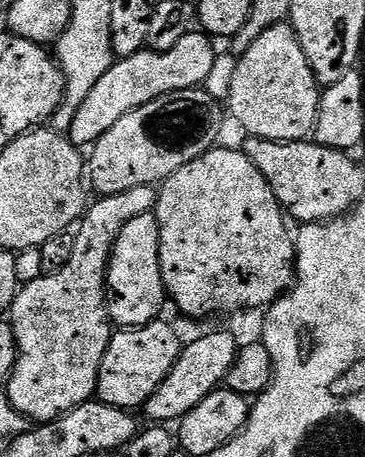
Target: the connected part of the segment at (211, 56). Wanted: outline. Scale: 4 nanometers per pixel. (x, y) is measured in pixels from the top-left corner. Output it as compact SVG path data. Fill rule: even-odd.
M190 30L179 43L166 52L150 52L120 57L117 64L110 63L106 67L103 78L91 86L91 94L83 101L83 106L75 114L75 122L71 122L67 139L78 146L92 146L123 114L131 114L147 102L155 102L163 94L171 94L188 88L200 88L204 85L207 74L215 66L219 52L213 49L214 41L200 30Z

